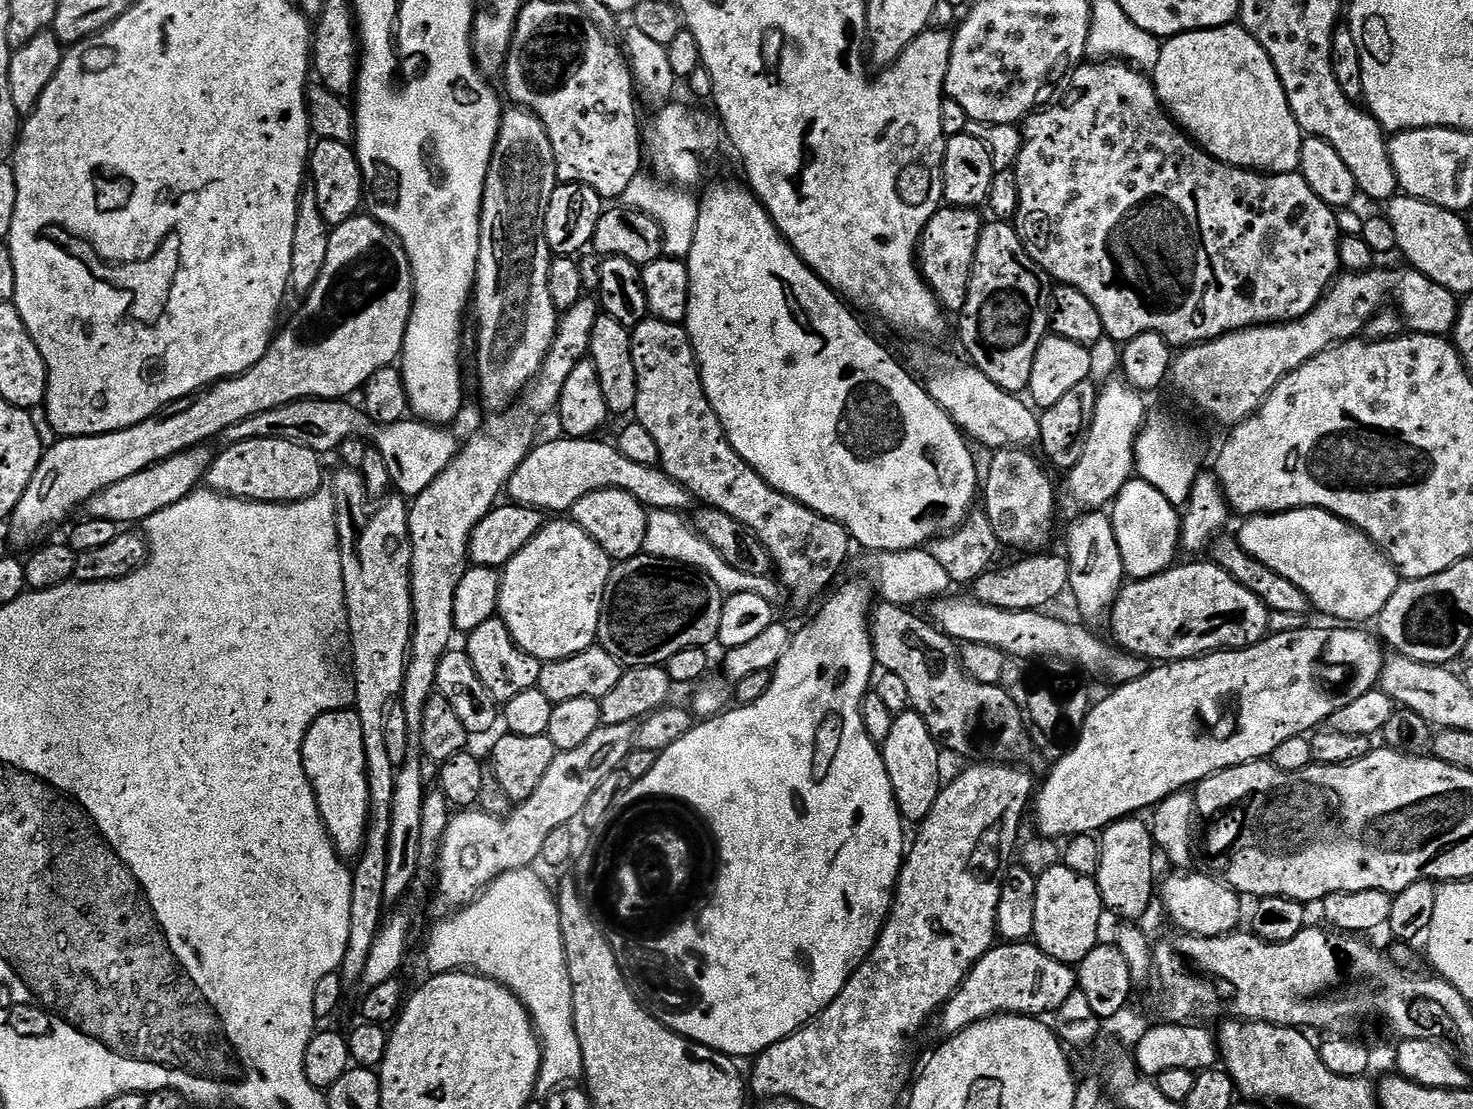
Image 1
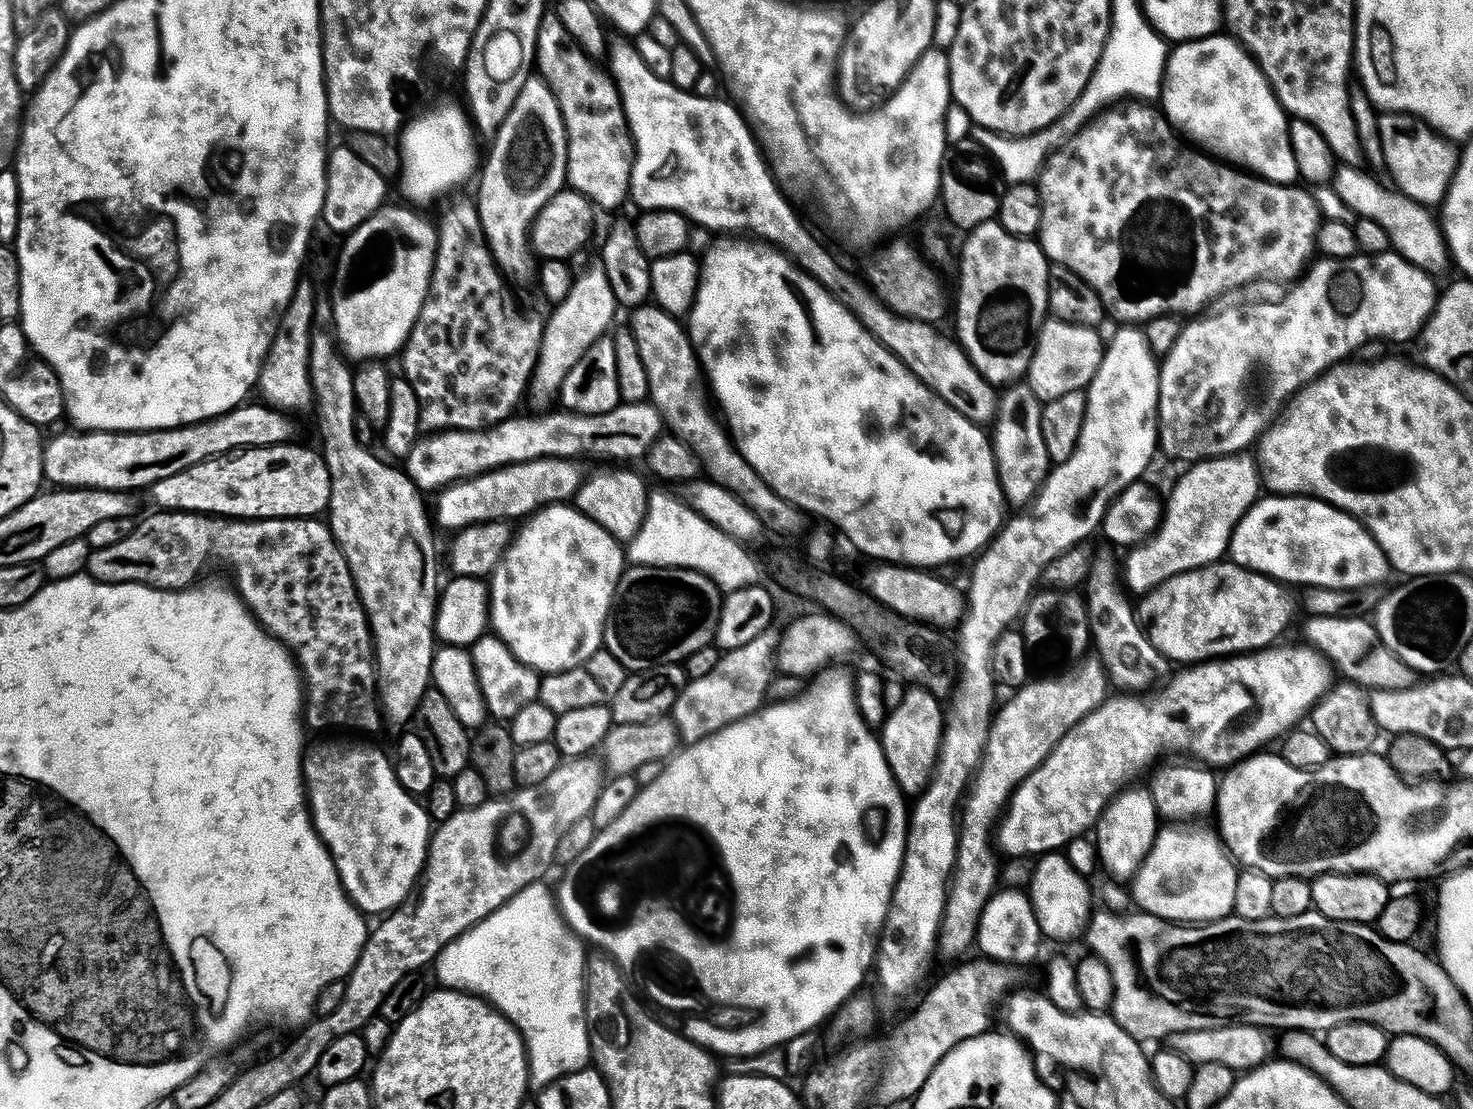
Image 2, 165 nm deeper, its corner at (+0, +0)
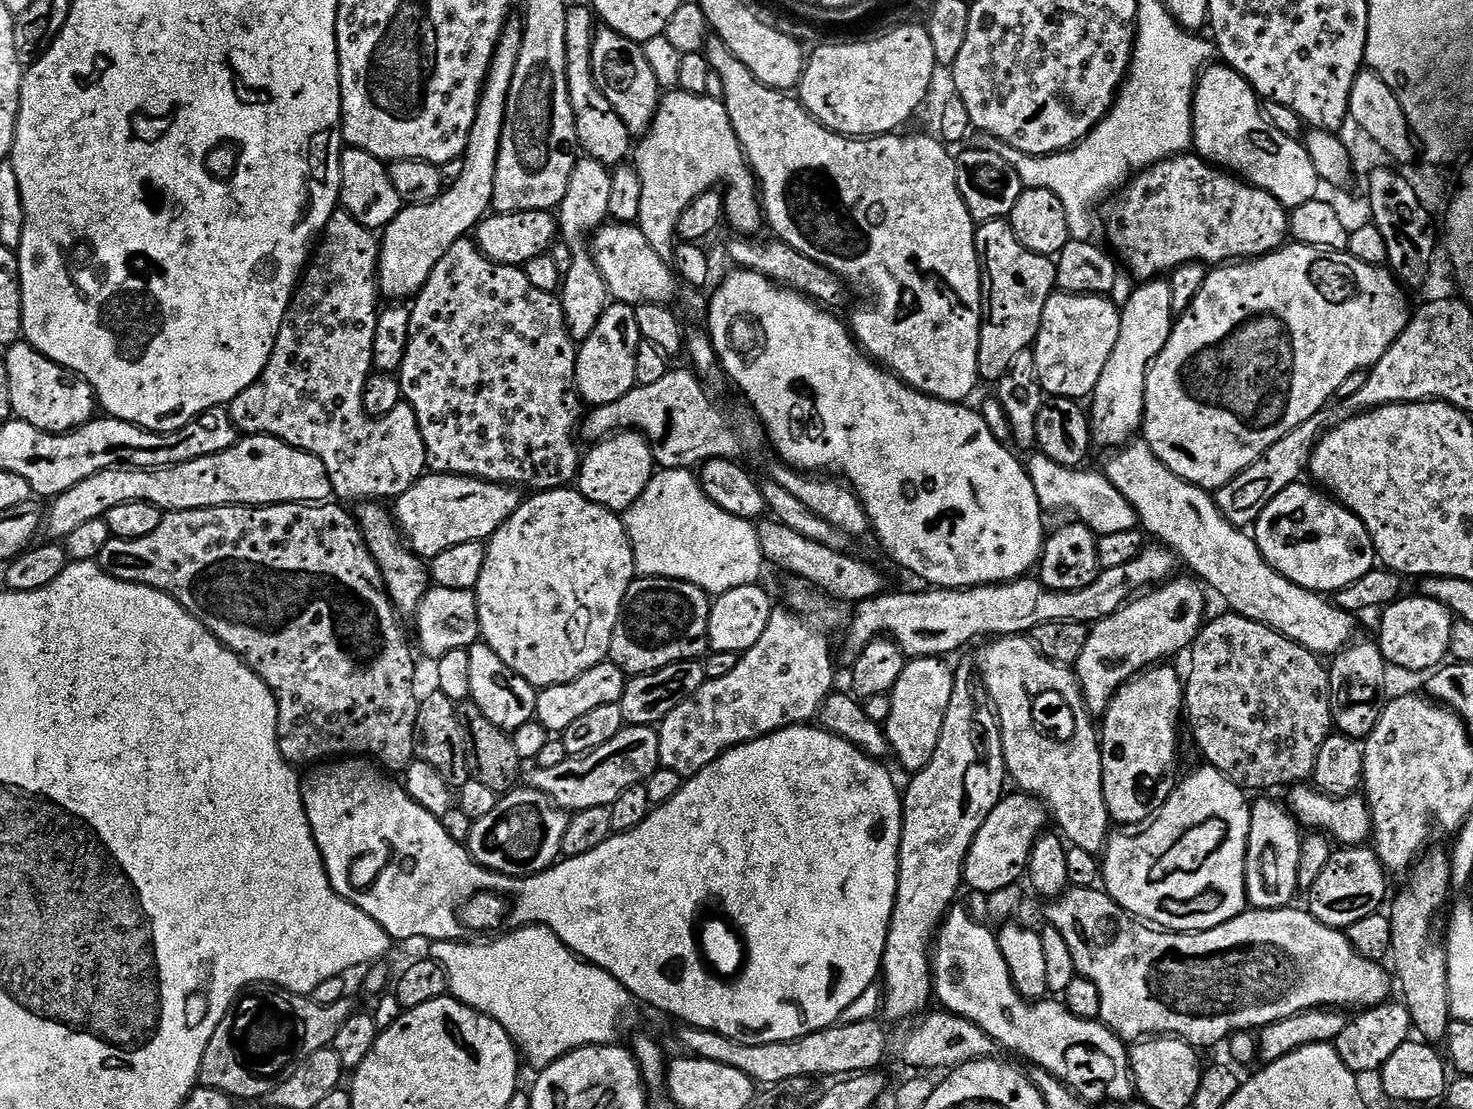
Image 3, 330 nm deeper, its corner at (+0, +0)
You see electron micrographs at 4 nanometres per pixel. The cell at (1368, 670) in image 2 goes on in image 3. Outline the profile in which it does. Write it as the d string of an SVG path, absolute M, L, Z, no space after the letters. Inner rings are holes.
M1129 443L1113 455L1116 457L1109 462L1106 475L1129 500L1149 537L1157 536L1163 547L1172 549L1183 567L1185 564L1197 581L1212 587L1235 615L1265 624L1321 658L1331 658L1353 643L1357 635L1353 613L1343 612L1331 599L1290 582L1271 568L1255 539L1220 513L1211 491L1175 476L1152 453L1148 443L1136 443Z

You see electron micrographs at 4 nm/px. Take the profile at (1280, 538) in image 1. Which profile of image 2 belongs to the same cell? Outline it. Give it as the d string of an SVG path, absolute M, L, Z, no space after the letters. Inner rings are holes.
M1279 494L1269 497L1269 500L1264 498L1256 503L1236 527L1230 549L1231 563L1246 568L1249 572L1270 576L1288 586L1304 584L1308 588L1370 588L1383 585L1383 580L1390 573L1388 559L1360 521L1315 498Z

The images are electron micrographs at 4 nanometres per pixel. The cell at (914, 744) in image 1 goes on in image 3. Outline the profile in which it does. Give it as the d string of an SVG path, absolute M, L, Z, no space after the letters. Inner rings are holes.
M921 656L919 658L912 658L905 663L904 669L902 670L902 678L898 678L898 682L895 686L892 687L892 691L890 693L890 701L892 700L892 705L888 708L888 720L886 719L886 731L888 734L888 747L890 749L891 755L896 756L896 760L901 764L902 767L908 771L908 774L915 774L917 772L921 772L926 765L934 758L934 750L938 746L938 738L942 734L942 722L946 718L946 710L950 706L950 694L954 690L954 672L950 667L947 668L945 661L943 659L934 657L934 656Z

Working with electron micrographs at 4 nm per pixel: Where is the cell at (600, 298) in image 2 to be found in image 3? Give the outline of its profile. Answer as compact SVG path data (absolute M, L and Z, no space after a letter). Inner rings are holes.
M589 156L581 157L573 165L570 184L557 211L557 223L562 229L565 241L572 245L574 266L562 276L562 303L564 322L573 340L583 342L598 326L602 314L608 309L610 297L608 283L598 270L596 259L590 251L590 244L584 241L584 235L595 233L609 219L610 190L612 174L604 164Z

